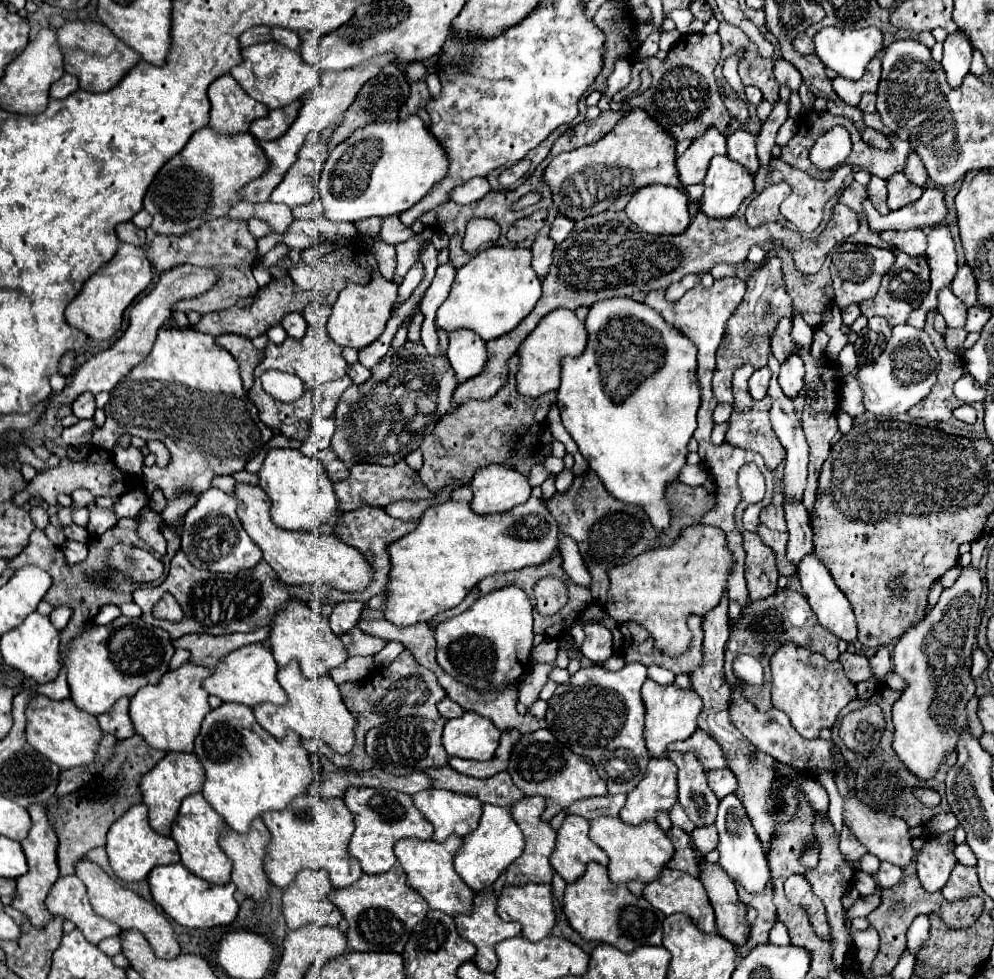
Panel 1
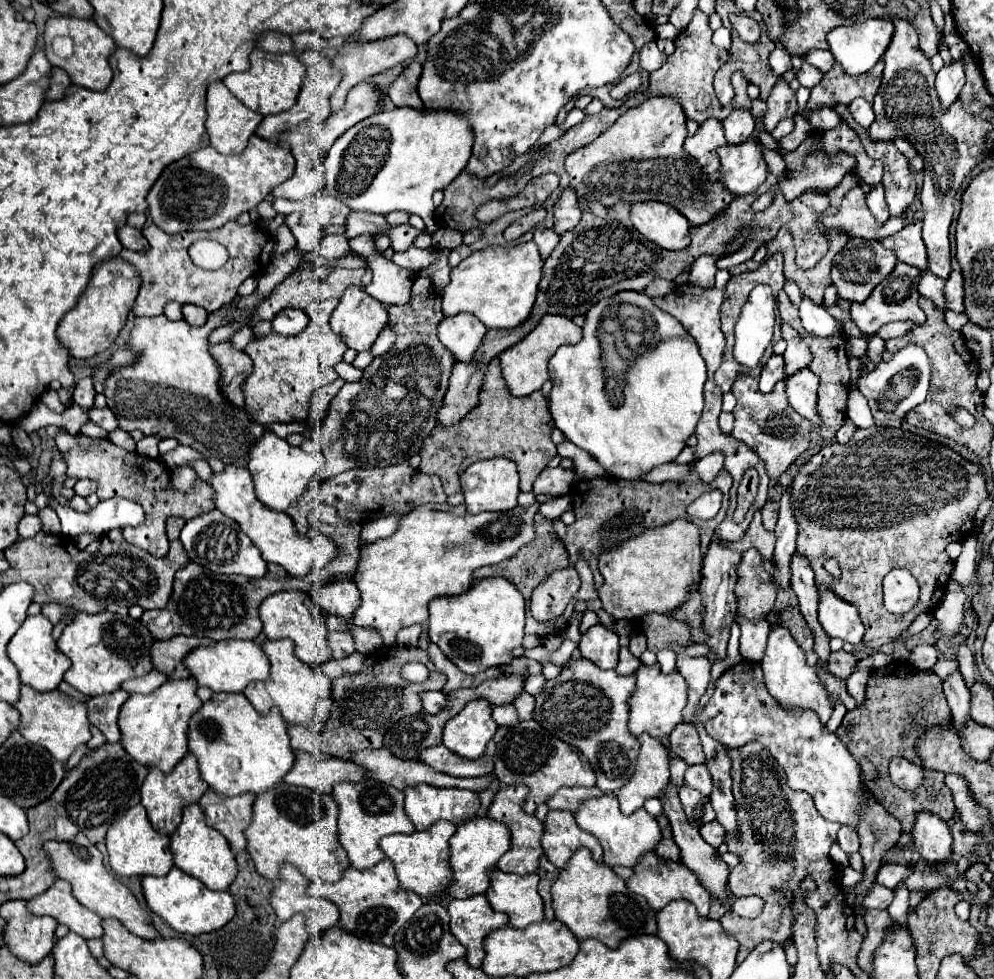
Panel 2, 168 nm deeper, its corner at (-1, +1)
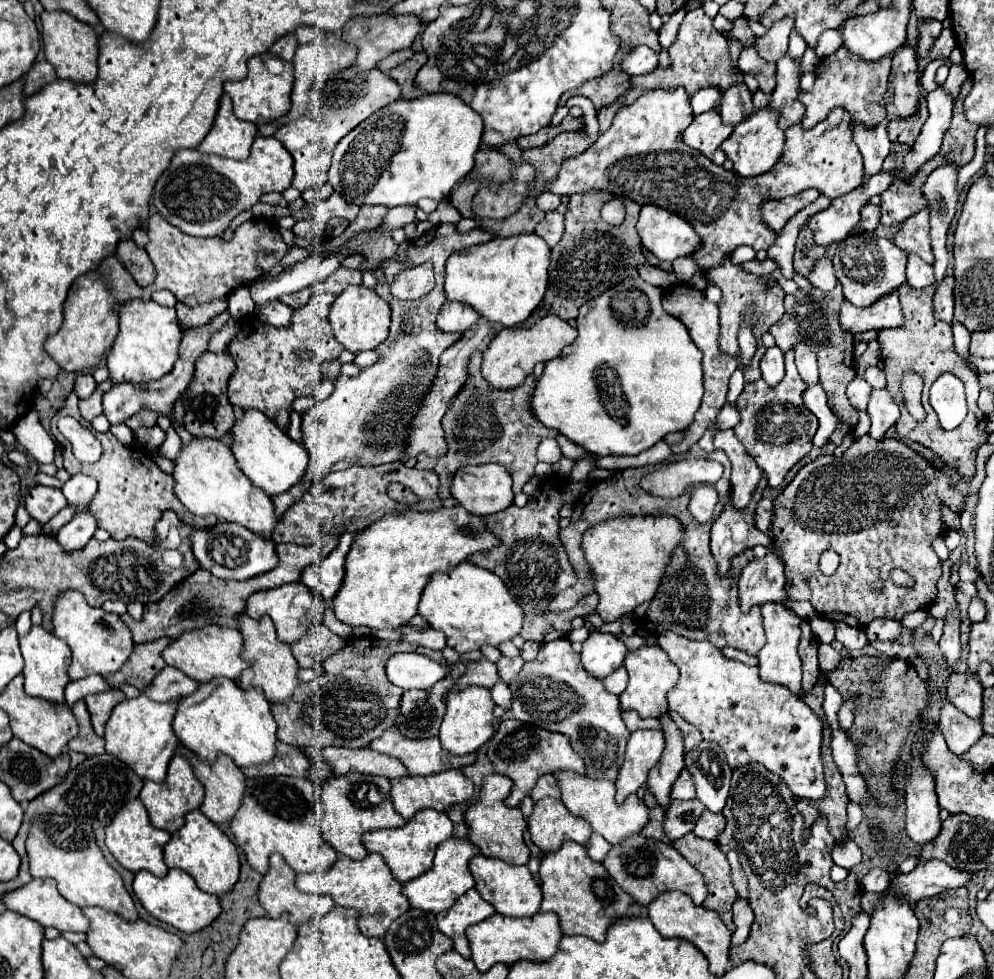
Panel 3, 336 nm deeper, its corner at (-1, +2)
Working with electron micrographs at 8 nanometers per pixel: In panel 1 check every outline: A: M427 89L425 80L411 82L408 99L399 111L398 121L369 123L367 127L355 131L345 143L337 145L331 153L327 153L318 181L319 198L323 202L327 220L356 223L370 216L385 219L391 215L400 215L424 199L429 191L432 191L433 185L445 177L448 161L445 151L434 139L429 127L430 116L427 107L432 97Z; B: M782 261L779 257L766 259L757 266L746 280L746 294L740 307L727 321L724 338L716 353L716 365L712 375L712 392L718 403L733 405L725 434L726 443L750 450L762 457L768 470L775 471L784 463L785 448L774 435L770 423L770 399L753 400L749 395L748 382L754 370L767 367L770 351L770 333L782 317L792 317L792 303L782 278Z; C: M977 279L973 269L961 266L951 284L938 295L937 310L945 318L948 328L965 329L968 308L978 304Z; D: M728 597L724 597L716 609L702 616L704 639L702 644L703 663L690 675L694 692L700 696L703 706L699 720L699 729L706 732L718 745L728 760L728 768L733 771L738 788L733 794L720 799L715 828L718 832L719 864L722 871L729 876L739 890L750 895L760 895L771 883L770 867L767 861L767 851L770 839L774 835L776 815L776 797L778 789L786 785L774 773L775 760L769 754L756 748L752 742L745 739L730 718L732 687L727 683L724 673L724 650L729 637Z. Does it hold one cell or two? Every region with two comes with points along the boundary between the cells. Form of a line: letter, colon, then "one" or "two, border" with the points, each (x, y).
A: two, border (399, 120), (411, 114), (416, 114), (428, 126)
B: two, border (756, 368), (748, 363), (744, 363), (732, 374), (731, 393), (733, 404)
C: two, border (950, 287), (958, 297), (968, 307)
D: two, border (734, 792), (746, 809), (752, 827), (766, 851)

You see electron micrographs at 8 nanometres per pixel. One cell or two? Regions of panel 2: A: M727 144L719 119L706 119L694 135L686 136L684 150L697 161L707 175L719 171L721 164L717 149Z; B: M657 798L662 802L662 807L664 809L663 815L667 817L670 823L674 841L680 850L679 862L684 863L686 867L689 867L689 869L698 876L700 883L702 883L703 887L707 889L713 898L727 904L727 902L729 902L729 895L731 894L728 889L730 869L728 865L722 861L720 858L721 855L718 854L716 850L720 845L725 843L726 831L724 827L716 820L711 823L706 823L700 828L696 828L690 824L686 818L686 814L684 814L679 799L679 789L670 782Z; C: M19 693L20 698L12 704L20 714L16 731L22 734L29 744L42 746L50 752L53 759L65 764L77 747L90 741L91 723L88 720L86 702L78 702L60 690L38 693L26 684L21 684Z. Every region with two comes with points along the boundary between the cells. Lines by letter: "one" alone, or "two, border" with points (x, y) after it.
A: one
B: two, border (699, 828), (698, 834), (715, 849)
C: one

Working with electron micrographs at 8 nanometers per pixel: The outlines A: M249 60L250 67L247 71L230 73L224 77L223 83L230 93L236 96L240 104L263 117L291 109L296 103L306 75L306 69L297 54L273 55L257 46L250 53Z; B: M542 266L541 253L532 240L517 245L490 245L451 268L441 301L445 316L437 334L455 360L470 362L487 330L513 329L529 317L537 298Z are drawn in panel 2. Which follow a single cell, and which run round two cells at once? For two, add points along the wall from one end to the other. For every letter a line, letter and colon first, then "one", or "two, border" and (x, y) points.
A: one
B: two, border (445, 316), (467, 312), (473, 314), (487, 329)

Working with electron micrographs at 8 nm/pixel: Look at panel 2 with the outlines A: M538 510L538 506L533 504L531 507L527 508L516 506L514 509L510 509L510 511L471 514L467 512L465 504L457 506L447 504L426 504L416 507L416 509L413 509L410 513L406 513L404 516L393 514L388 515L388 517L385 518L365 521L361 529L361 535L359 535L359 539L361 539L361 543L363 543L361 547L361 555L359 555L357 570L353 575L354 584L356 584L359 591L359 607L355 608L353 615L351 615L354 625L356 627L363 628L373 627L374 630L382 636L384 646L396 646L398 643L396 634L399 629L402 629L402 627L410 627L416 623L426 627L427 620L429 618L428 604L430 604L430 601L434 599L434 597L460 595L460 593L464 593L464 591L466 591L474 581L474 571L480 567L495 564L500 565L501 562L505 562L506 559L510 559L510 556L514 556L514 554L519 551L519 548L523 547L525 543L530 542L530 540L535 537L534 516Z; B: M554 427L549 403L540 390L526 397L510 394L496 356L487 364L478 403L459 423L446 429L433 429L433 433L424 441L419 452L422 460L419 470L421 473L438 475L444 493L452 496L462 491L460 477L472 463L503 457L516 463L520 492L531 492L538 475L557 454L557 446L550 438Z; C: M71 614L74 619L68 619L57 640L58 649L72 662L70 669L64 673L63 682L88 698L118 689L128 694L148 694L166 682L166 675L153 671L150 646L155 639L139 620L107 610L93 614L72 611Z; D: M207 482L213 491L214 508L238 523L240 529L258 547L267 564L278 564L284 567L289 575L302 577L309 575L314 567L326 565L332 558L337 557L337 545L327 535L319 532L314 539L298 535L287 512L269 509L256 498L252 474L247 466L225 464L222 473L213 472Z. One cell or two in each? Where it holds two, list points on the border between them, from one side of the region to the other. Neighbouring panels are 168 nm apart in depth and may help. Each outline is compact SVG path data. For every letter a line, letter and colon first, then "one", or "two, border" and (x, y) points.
A: two, border (402, 516), (388, 536), (363, 544)
B: one
C: two, border (152, 670), (126, 679), (119, 686), (120, 688)
D: one

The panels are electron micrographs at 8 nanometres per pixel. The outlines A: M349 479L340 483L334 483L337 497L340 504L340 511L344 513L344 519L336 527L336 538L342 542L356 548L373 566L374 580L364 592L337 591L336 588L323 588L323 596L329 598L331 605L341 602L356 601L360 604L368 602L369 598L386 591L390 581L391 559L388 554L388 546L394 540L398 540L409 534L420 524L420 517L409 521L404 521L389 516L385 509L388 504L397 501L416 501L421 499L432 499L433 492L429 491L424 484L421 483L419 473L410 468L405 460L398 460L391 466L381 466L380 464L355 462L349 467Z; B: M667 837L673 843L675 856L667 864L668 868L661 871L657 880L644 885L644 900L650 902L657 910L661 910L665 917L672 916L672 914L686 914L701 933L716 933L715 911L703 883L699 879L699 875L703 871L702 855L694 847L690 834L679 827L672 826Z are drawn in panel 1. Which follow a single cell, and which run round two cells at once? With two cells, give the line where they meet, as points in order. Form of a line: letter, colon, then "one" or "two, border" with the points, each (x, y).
A: two, border (383, 509), (379, 505), (364, 503), (344, 513)
B: two, border (668, 867), (685, 871), (698, 879)

